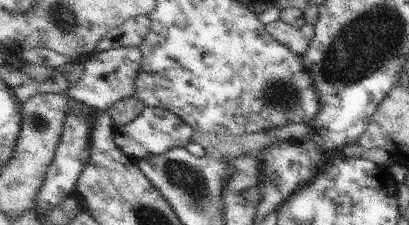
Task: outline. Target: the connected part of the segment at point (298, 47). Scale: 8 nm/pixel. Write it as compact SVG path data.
M280 19L267 25L272 35L280 40L280 43L287 44L299 56L305 55L312 45L316 35L316 26L307 23L304 27L296 27Z

